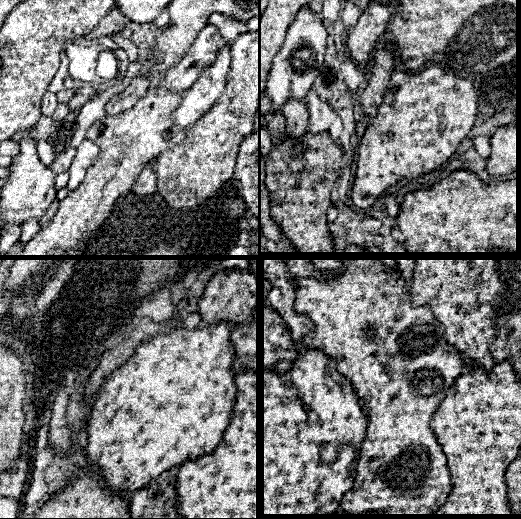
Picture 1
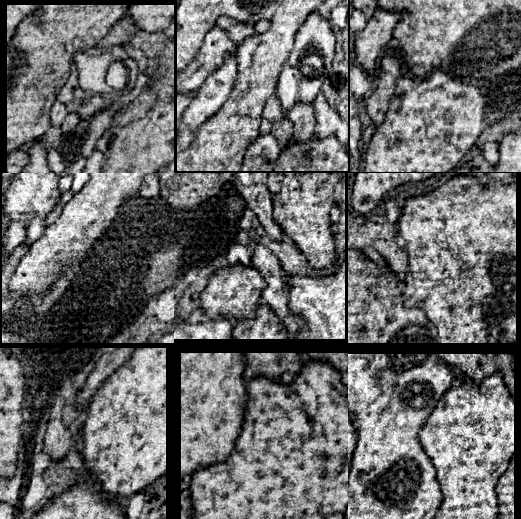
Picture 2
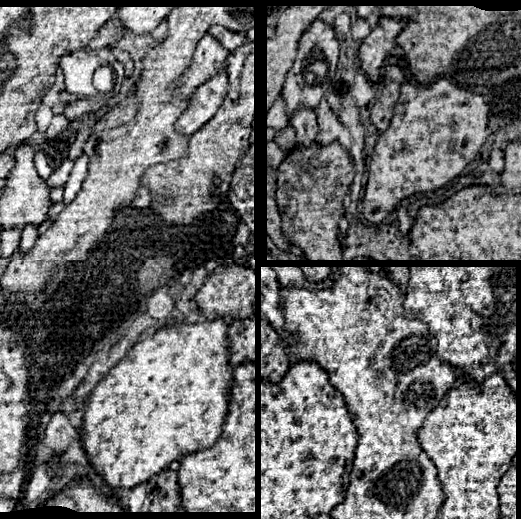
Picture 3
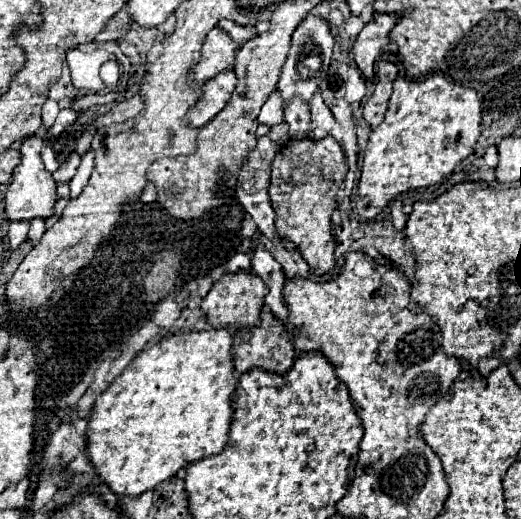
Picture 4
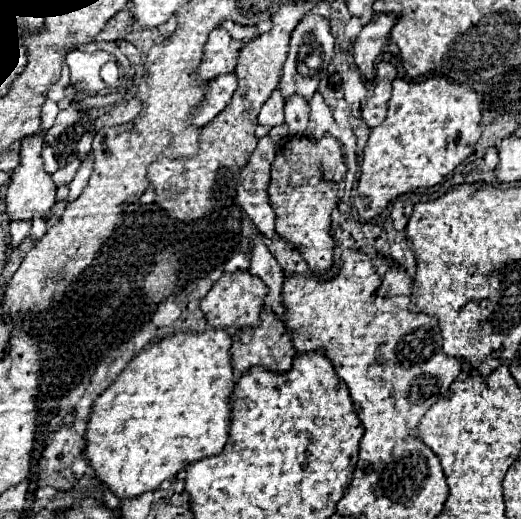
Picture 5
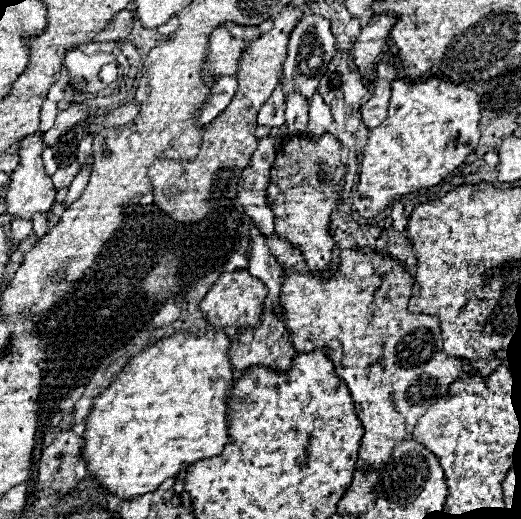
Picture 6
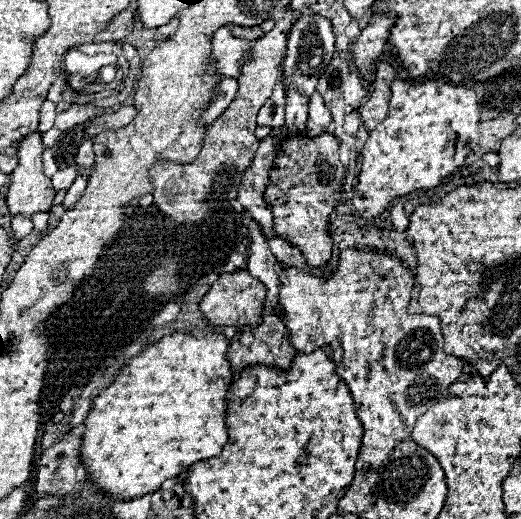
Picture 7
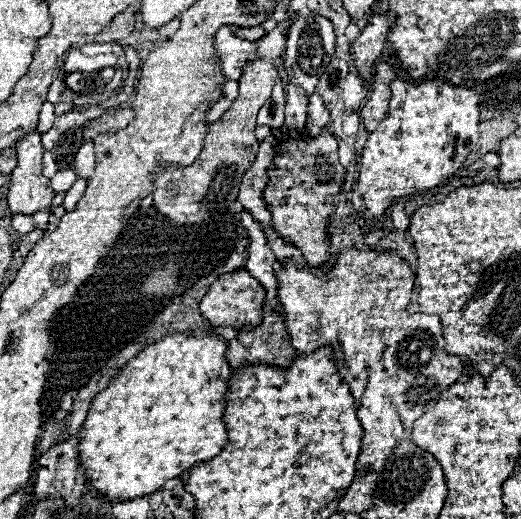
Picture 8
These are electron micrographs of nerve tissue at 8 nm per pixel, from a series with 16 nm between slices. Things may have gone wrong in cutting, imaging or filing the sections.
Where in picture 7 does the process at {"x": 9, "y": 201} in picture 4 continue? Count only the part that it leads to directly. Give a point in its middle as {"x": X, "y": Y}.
{"x": 31, "y": 191}

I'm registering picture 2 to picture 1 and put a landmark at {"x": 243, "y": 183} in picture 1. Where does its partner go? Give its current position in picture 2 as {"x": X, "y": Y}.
{"x": 244, "y": 181}

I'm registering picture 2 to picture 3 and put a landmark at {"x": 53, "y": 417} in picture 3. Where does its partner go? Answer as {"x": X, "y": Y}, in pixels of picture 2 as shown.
{"x": 51, "y": 425}

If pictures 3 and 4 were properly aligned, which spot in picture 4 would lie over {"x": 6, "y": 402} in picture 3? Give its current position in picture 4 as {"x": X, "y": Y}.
{"x": 12, "y": 409}

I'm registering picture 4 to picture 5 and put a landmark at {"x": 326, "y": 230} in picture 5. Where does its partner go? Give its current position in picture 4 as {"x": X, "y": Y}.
{"x": 326, "y": 230}

